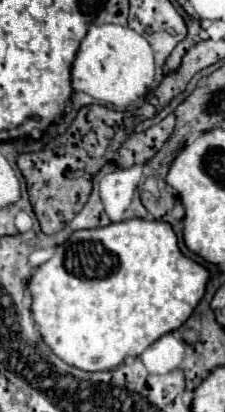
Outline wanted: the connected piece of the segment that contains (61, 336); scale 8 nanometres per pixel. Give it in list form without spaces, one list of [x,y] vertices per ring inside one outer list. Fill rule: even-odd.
[[[131,218],[131,220],[125,220],[125,222],[117,222],[117,224],[109,224],[109,226],[103,226],[103,228],[93,228],[93,230],[77,230],[69,236],[67,242],[59,244],[55,248],[55,254],[45,262],[41,264],[35,274],[31,276],[29,280],[29,292],[31,292],[31,298],[33,298],[33,304],[31,304],[31,312],[33,312],[33,320],[35,324],[39,326],[39,332],[45,340],[45,344],[67,364],[75,366],[75,368],[81,368],[81,370],[113,370],[117,368],[125,358],[129,356],[139,356],[149,344],[153,344],[157,338],[161,338],[163,334],[169,334],[171,330],[177,330],[189,316],[191,316],[191,310],[197,306],[197,302],[201,300],[201,296],[205,294],[205,284],[209,280],[209,272],[207,268],[203,268],[201,264],[185,258],[181,252],[179,252],[179,246],[177,246],[177,236],[175,232],[171,230],[171,226],[167,222],[147,222],[147,220],[141,220],[141,218]]]

